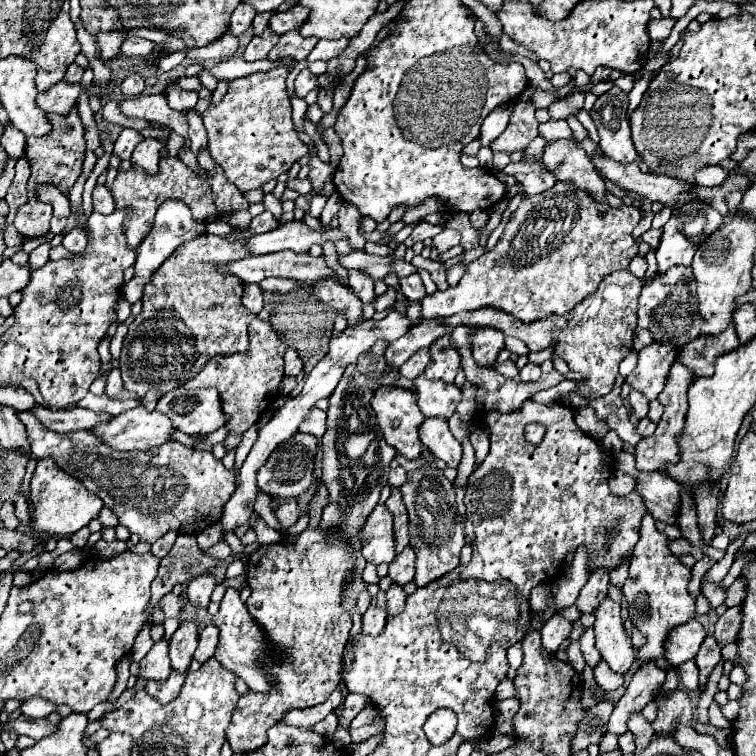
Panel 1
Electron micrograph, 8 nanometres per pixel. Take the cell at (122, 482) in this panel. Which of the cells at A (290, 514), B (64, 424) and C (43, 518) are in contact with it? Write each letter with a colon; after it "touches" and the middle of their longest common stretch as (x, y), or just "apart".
A: apart
B: touches (52, 429)
C: touches (73, 477)

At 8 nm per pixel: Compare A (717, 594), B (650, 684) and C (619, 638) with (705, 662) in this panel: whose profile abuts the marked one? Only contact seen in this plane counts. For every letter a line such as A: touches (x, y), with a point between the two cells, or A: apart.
A: apart
B: apart
C: apart

